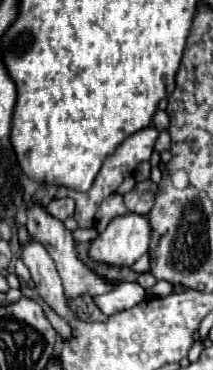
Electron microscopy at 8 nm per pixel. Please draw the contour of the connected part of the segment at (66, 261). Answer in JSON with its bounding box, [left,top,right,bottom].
[27,204,115,298]

